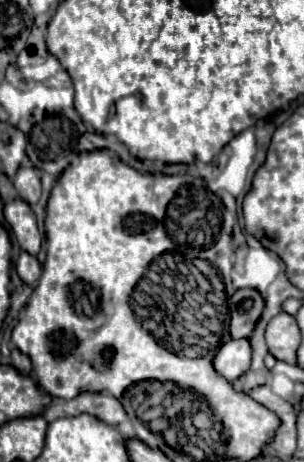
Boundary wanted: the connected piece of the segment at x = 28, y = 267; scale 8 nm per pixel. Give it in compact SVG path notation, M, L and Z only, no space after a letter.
M28 253L20 255L16 269L18 269L20 279L24 283L28 283L28 285L34 285L38 281L38 277L40 277L40 263L38 263L36 257L30 257Z

